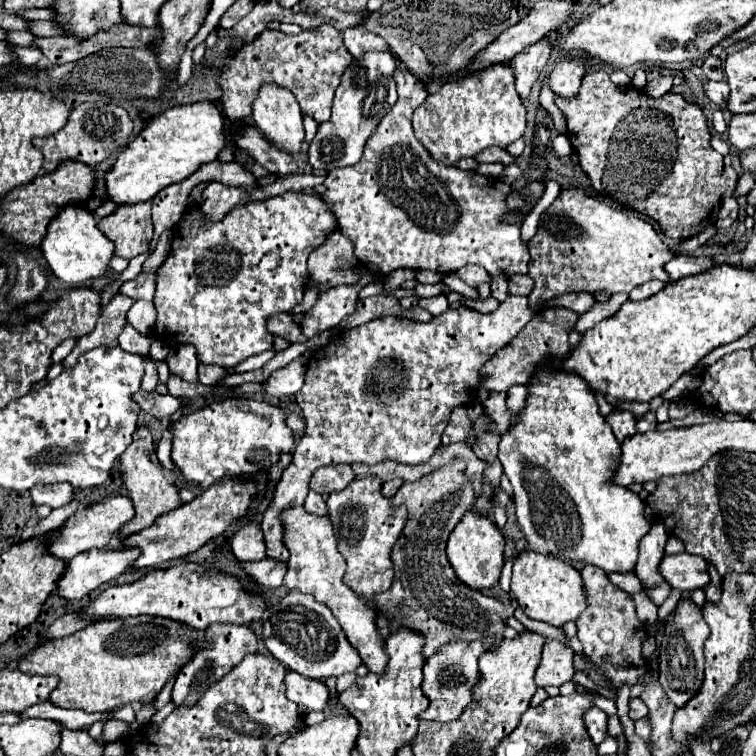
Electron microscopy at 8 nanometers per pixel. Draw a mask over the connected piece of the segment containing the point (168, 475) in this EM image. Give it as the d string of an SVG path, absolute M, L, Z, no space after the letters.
M146 427L136 429L136 437L134 437L132 445L124 451L124 457L120 457L118 471L122 473L128 497L132 497L132 503L136 507L136 517L128 525L124 525L124 529L120 529L122 539L150 527L160 515L170 513L170 511L174 511L174 509L178 509L182 505L182 499L180 499L178 489L174 485L172 471L160 465L160 461L156 457L156 451L154 451L152 435L150 435L150 431Z

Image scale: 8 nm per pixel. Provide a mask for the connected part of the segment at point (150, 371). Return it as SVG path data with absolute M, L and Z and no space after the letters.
M144 359L144 379L142 379L142 389L146 391L154 391L154 387L158 385L158 371L156 371L156 363L150 359Z

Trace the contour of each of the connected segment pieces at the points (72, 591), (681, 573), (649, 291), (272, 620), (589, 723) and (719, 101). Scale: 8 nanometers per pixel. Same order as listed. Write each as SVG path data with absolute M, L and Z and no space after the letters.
M90 549L68 561L64 577L58 581L58 593L66 599L82 599L100 585L132 569L140 549Z
M680 553L680 555L666 555L664 565L660 565L660 571L674 589L692 593L694 589L704 589L710 583L708 567L710 561L704 557Z
M646 281L646 283L642 283L642 285L638 285L638 287L634 287L634 289L630 291L630 299L632 299L632 301L648 299L648 297L652 297L654 293L658 293L662 287L664 287L662 281Z
M290 591L272 607L272 615L262 623L262 641L266 643L270 655L284 663L290 671L316 681L352 673L362 665L362 657L346 639L344 629L332 611L314 597L298 591Z
M598 707L588 709L588 713L584 715L584 725L592 741L596 741L596 745L600 745L608 737L608 715Z
M708 81L708 85L704 87L706 95L724 111L728 113L728 97L730 97L730 91L728 91L728 83L720 83L720 81Z

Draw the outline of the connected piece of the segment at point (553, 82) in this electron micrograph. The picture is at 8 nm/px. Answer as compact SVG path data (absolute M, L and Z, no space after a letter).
M562 61L550 73L548 85L556 97L574 99L580 89L580 81L582 81L584 73L586 71L584 71L582 61Z

